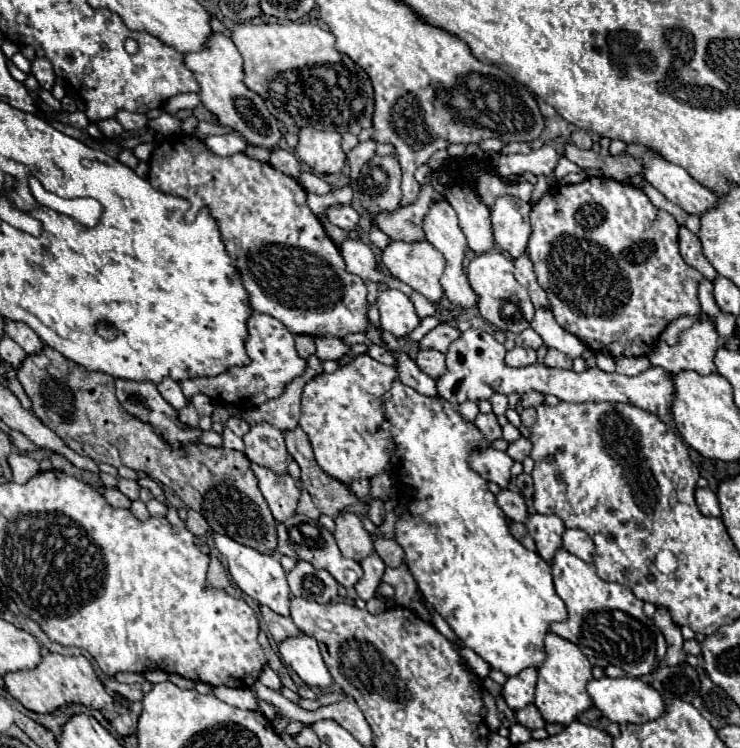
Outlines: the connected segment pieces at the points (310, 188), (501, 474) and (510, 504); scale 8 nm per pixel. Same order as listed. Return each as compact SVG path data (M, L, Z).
M302 172L302 178L298 182L304 186L306 192L314 192L314 194L330 194L330 192L336 190L332 184L324 182L322 178L318 178L312 172Z
M486 448L484 452L478 452L472 456L470 466L474 472L478 472L484 480L496 482L500 488L506 488L510 482L510 468L514 460L500 450Z
M500 490L496 494L496 504L504 510L504 514L514 520L514 522L526 522L528 512L526 512L526 504L524 498L518 492L512 490Z

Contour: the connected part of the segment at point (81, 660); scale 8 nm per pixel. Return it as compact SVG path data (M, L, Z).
M42 654L42 660L32 670L20 672L6 672L4 674L6 690L28 710L38 714L50 714L68 704L82 704L86 708L102 710L112 696L106 694L102 682L98 680L96 672L92 670L90 662L84 656L62 656L62 654Z

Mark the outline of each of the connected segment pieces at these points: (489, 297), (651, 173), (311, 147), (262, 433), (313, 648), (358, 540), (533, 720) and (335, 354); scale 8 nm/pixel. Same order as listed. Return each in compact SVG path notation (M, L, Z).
M486 252L482 256L476 256L468 266L468 280L474 292L480 296L478 308L482 318L492 322L496 328L512 334L520 334L530 326L534 318L534 306L526 294L526 288L516 282L514 264L510 258L502 256L500 252Z
M646 150L640 158L646 168L646 180L656 190L660 190L670 202L678 204L684 212L700 218L702 212L716 208L718 196L700 182L694 182L694 178L690 178L690 174L684 168L662 160L658 154L650 150Z
M300 128L296 156L316 174L334 174L346 162L346 154L342 152L342 134L316 130L316 128Z
M254 426L244 436L246 444L246 456L256 462L258 466L270 468L276 474L288 472L288 460L290 454L284 444L284 434L280 430L274 430L272 426Z
M306 634L298 638L288 638L280 646L282 660L302 678L304 684L316 688L332 686L332 676L322 662L322 654L318 650L318 642Z
M338 514L334 522L336 522L334 530L336 542L346 558L362 562L366 556L374 552L374 542L356 514Z
M530 704L530 706L526 706L526 708L522 708L522 710L518 710L516 712L516 720L522 724L522 726L526 726L528 730L536 730L536 728L544 728L544 718L540 716L540 712L538 712L538 708L534 706L534 704Z
M316 338L316 348L320 360L338 360L350 352L350 344L346 344L342 338Z

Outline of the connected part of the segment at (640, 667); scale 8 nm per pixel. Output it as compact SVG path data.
M564 548L558 550L552 562L556 594L564 600L568 608L566 622L554 622L550 630L574 644L590 658L604 658L614 666L622 668L628 676L642 678L656 668L656 626L646 618L642 610L642 600L634 598L630 590L622 584L602 582L596 576L594 564L588 564Z

